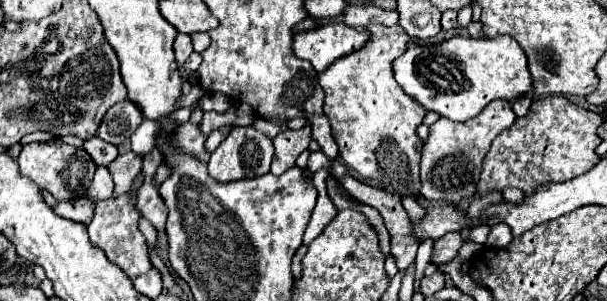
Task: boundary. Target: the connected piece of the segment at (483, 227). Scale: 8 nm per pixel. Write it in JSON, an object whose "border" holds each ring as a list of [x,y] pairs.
{"border":[[[480,224],[480,226],[474,226],[472,232],[470,232],[470,240],[478,242],[478,244],[484,244],[486,238],[490,234],[490,226],[488,224]]]}

